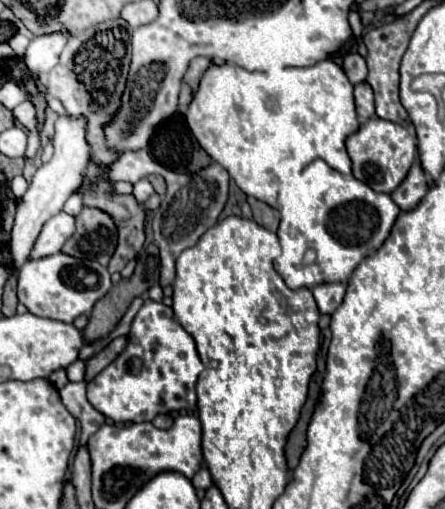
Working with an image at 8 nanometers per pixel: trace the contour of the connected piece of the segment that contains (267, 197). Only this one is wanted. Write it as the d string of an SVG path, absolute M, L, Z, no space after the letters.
M213 60L183 116L201 148L229 172L235 184L247 196L263 200L278 211L277 192L283 184L295 182L311 160L321 158L337 172L343 172L345 176L351 174L351 160L345 150L345 140L359 130L359 120L353 102L353 86L343 68L333 60L321 60L313 66L269 68L267 72L247 72L241 66Z

